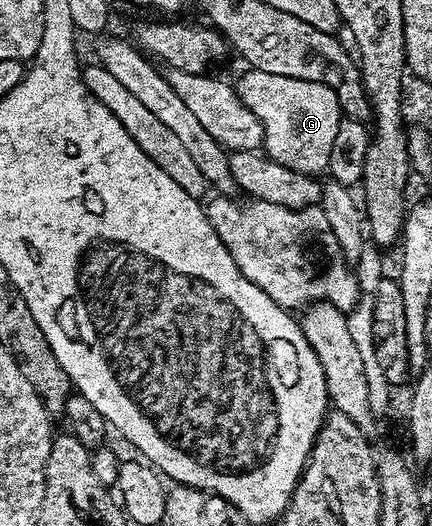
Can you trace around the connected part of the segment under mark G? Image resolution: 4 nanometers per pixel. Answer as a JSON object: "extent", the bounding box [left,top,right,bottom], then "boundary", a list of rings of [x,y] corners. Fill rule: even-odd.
{"extent":[234,68,342,175],"boundary":[[[249,68],[234,81],[238,99],[264,124],[263,152],[272,161],[290,167],[295,173],[320,175],[328,168],[334,134],[342,120],[340,104],[334,91],[317,81],[290,79],[270,71]]]}

